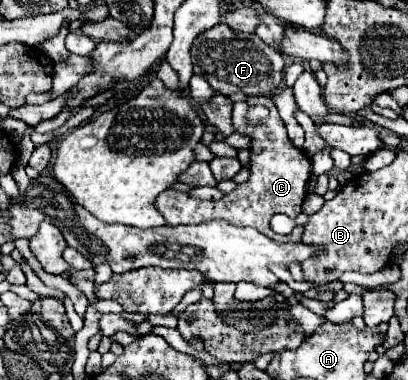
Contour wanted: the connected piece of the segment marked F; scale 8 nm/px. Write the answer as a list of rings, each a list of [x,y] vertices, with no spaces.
[[[215,25],[193,41],[191,57],[195,75],[205,77],[207,83],[223,95],[231,95],[235,91],[243,91],[245,95],[273,95],[283,85],[283,55],[265,45],[255,33],[247,35],[237,33],[227,25]]]

